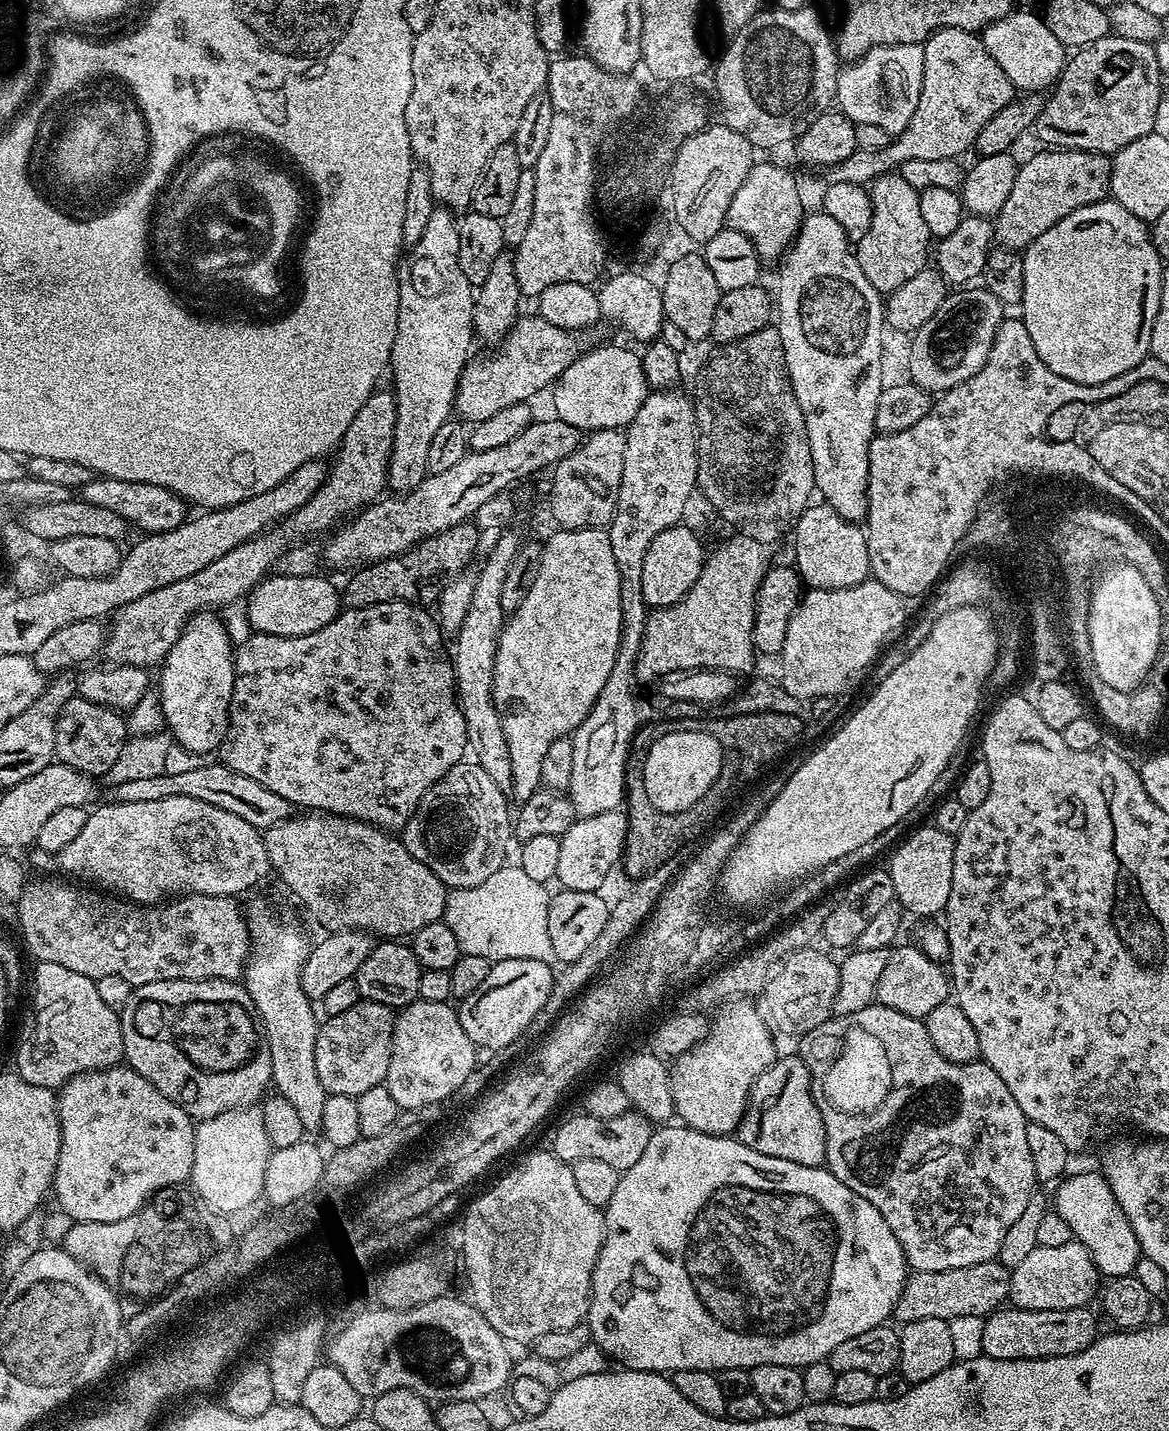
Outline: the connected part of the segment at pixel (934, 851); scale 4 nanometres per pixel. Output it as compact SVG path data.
M935 826L920 828L903 837L891 849L892 861L886 865L888 876L892 880L892 894L900 903L901 909L912 916L936 918L941 915L950 902L950 885L954 879L954 837L942 834Z

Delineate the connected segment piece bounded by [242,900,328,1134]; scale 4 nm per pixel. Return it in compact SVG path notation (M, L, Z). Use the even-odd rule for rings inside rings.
M256 900L246 908L246 919L252 947L242 983L258 1010L266 1042L270 1046L271 1087L279 1096L286 1098L286 1102L294 1105L305 1133L316 1134L322 1126L322 1110L326 1106L328 1093L322 1082L318 1082L318 1070L314 1070L317 1009L302 990L300 981L310 940L300 933L298 925L283 920L264 900Z

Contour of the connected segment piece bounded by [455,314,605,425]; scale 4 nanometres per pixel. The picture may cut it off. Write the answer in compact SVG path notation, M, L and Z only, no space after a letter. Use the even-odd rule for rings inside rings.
M538 314L521 315L499 347L489 351L492 352L489 356L477 355L464 365L456 391L455 411L459 419L478 425L486 422L486 418L494 418L498 410L506 410L506 406L531 401L531 396L555 384L570 362L597 347L605 339L603 336L600 326L569 330L546 322L546 318Z

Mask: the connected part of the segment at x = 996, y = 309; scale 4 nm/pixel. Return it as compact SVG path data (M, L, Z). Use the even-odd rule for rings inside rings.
M964 286L949 291L942 306L938 306L938 314L911 337L907 379L928 393L943 394L966 382L966 378L974 378L986 366L994 334L998 334L998 326L1005 318L1006 305L986 287Z

